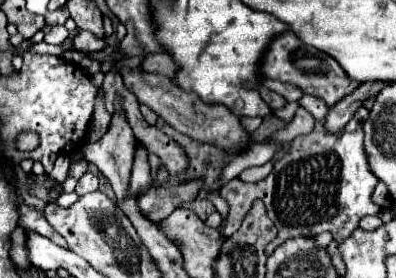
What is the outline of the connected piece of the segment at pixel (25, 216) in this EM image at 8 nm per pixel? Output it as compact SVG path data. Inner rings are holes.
M22 202L22 204L18 204L18 214L20 214L20 218L18 218L18 226L20 228L38 232L40 236L46 236L46 238L54 240L58 246L68 248L68 244L64 242L64 238L56 230L52 230L52 226L46 222L46 218L36 208L32 208L32 206L28 206L28 204Z

